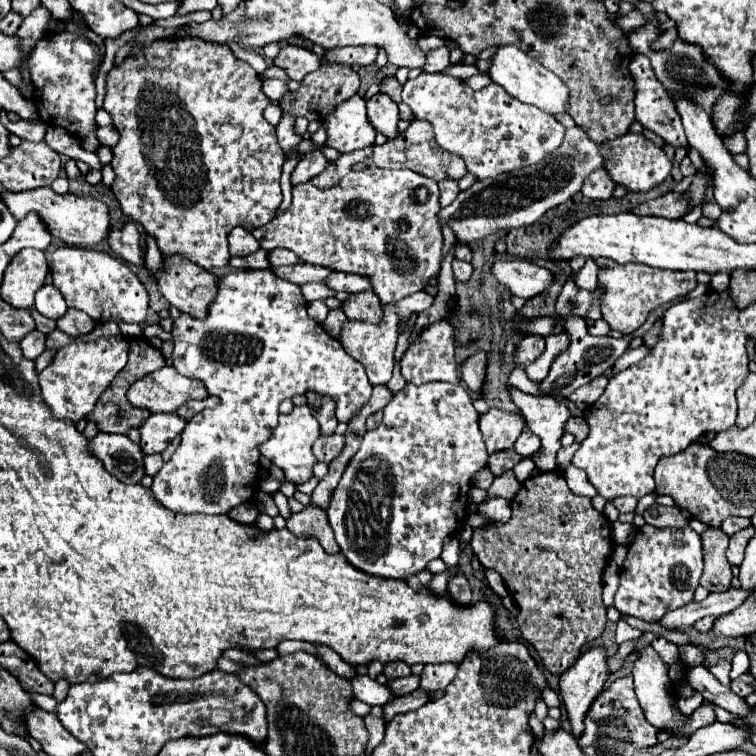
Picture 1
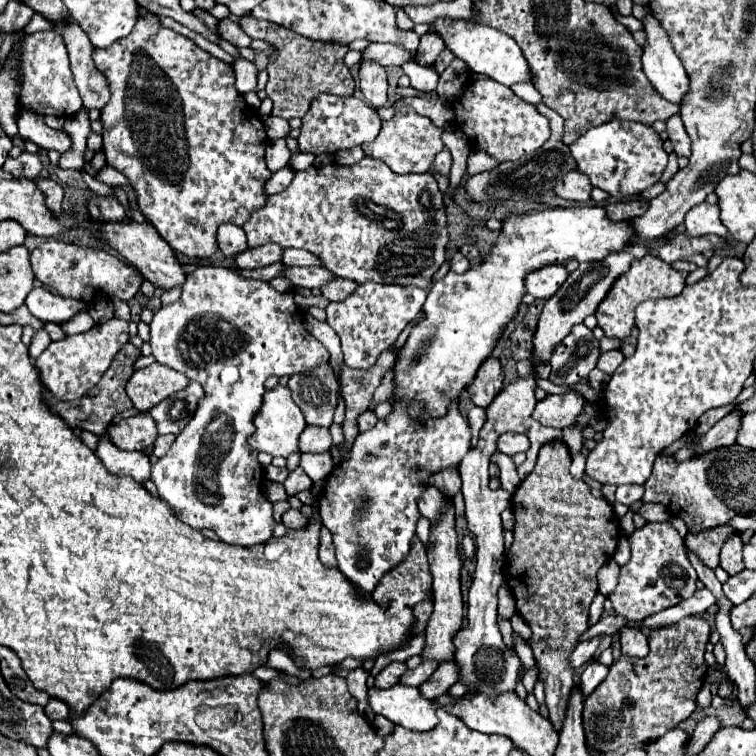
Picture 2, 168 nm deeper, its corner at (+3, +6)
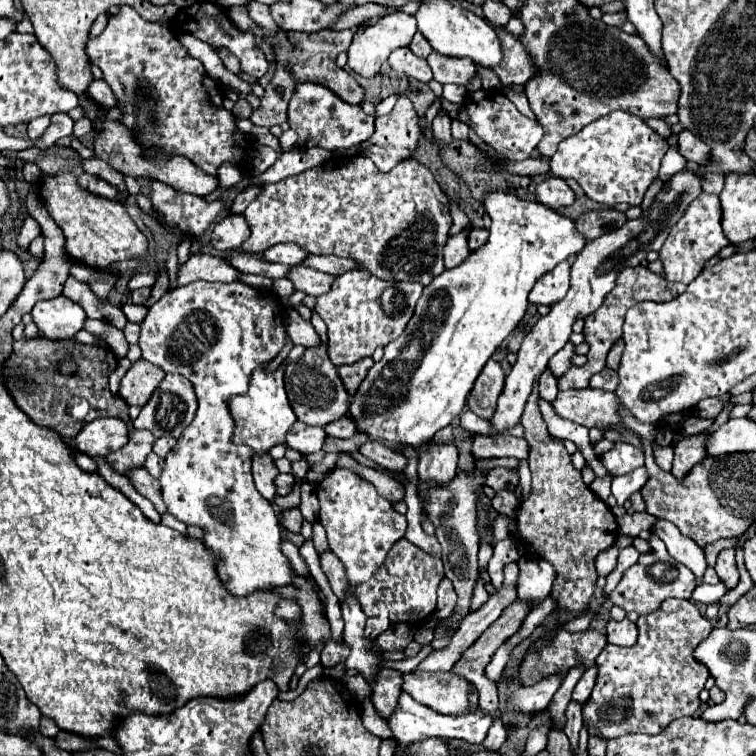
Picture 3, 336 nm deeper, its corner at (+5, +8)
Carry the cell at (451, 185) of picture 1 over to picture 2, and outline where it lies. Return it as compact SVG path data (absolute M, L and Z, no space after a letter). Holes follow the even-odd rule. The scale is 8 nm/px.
M446 147L436 155L434 165L436 165L438 173L442 173L444 177L448 177L448 173L450 173L450 165L452 165L452 155L450 155L450 151L448 151Z

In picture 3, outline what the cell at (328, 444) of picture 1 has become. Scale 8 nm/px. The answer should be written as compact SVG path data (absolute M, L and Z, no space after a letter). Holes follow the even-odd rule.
M296 421L286 433L286 445L300 451L302 455L320 451L324 445L324 439L326 439L324 429L314 429L302 421Z

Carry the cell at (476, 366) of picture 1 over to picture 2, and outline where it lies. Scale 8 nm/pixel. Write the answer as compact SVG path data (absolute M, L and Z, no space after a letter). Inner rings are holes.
M490 357L480 365L480 371L474 379L474 383L468 387L470 399L474 401L476 407L488 407L494 397L500 393L502 389L502 381L504 381L504 371L498 359Z

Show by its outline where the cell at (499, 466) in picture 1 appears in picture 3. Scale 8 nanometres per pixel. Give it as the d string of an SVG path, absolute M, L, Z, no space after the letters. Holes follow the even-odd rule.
M496 467L496 469L490 469L486 473L486 479L484 479L486 485L490 485L494 491L502 491L502 489L516 489L518 485L518 475L510 469L502 469L502 467Z

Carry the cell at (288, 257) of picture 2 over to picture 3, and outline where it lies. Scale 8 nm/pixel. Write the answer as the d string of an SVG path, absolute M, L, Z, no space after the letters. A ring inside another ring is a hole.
M308 255L306 261L302 261L302 265L308 265L312 269L318 269L322 273L330 273L336 277L350 271L350 269L356 269L356 261L342 259L336 255Z

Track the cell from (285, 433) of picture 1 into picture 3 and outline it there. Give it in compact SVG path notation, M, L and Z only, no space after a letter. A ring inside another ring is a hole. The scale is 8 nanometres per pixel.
M258 367L252 373L250 389L246 395L230 399L230 411L236 421L234 443L246 445L254 453L268 453L274 445L286 443L286 431L296 423L294 411L290 409L286 391L284 391L284 371L276 369L274 373L264 373L264 367Z

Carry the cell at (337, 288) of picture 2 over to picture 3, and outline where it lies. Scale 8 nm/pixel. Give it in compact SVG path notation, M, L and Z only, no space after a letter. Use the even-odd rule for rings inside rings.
M304 265L292 267L288 279L294 283L294 287L298 291L304 291L306 295L314 295L314 297L328 293L330 285L334 283L334 277L330 277L328 273L320 273L320 271L314 271L310 267L304 267Z

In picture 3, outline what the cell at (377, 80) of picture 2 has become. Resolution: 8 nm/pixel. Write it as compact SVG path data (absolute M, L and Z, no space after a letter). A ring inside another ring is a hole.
M394 13L378 19L374 25L370 25L364 31L358 31L352 39L352 45L348 47L348 67L356 71L364 79L374 79L380 73L382 63L388 59L388 55L398 49L410 45L412 37L416 33L416 17L406 13Z

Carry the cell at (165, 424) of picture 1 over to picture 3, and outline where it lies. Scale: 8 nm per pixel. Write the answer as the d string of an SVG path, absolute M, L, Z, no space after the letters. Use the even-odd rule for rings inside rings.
M116 417L94 419L72 439L72 445L90 457L106 455L126 445L130 429L132 429L130 423Z

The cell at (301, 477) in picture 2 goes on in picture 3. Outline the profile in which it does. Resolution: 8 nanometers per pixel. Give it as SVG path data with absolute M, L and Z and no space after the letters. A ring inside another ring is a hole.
M280 473L278 477L276 477L276 493L278 495L288 495L292 489L294 489L294 485L296 485L296 479L294 479L294 475L290 475L290 473Z

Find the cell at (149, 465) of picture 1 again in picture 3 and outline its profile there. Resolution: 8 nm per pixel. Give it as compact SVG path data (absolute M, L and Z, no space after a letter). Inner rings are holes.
M150 453L144 465L146 465L146 469L148 469L148 473L150 473L152 477L158 477L158 475L160 475L160 469L162 469L162 459L160 459L156 453Z

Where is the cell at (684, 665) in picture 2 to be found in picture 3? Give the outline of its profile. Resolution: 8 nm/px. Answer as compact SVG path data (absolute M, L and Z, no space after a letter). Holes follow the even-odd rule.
M666 599L660 609L646 617L638 617L638 643L634 647L606 645L596 659L598 679L592 695L584 703L584 727L590 735L616 739L630 733L660 733L670 721L690 717L700 707L700 691L708 679L708 669L694 657L694 647L700 645L712 631L712 623L688 599Z

